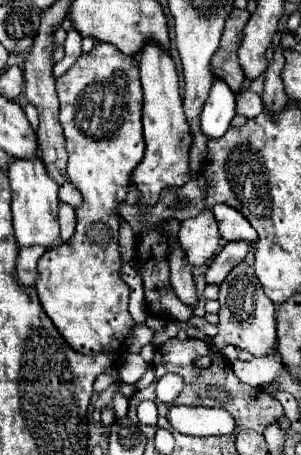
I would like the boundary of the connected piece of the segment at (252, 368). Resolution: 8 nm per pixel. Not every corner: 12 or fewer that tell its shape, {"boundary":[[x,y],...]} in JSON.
{"boundary":[[274,356],[237,359],[230,366],[240,382],[256,388],[284,370]]}

